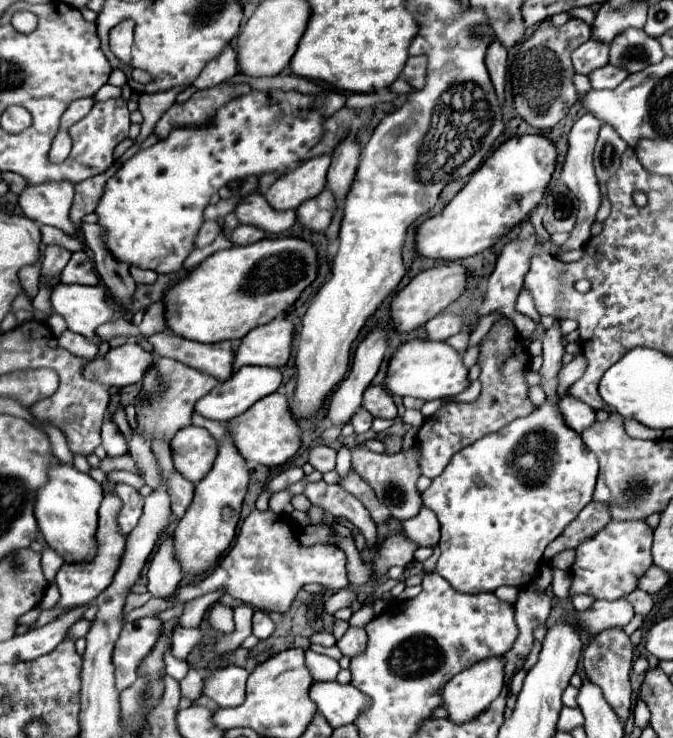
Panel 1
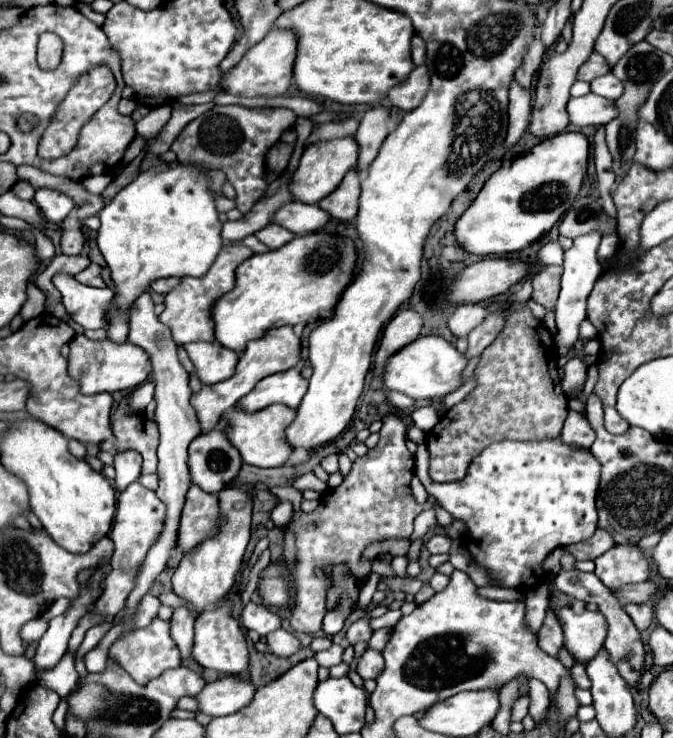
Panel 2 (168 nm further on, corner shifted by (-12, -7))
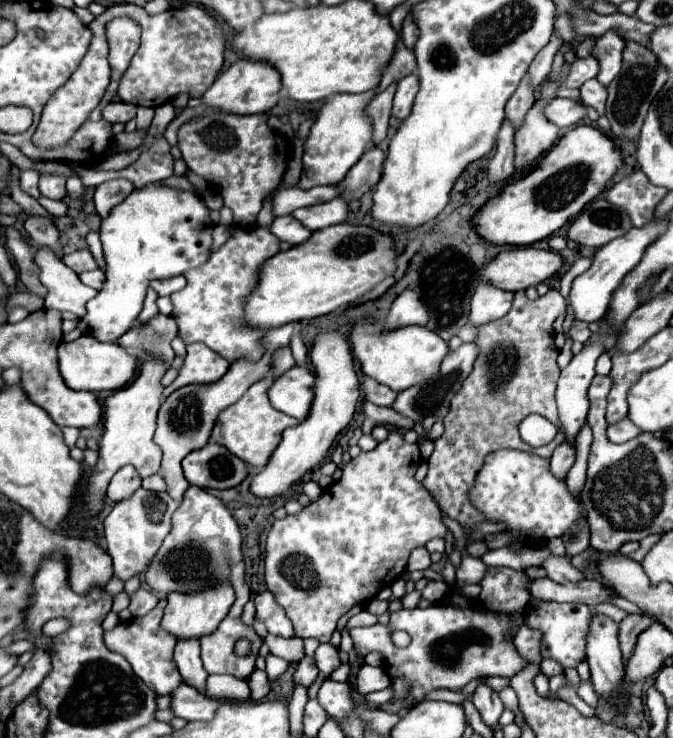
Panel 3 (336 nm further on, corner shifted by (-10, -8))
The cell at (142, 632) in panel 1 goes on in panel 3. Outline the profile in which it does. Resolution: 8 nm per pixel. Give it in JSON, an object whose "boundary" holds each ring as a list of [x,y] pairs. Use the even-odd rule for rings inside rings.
{"boundary":[[[152,609],[148,615],[144,615],[142,619],[130,619],[130,621],[122,621],[118,623],[112,631],[104,633],[104,643],[110,651],[120,653],[126,657],[126,661],[132,665],[134,673],[150,687],[154,689],[158,695],[168,695],[172,693],[180,683],[182,683],[182,675],[176,669],[176,663],[172,659],[172,651],[176,645],[176,639],[172,635],[166,635],[162,631],[162,609]]]}

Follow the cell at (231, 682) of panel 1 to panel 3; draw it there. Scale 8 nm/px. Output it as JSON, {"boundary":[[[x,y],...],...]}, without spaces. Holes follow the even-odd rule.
{"boundary":[[[182,683],[174,693],[172,693],[172,711],[176,717],[182,717],[186,721],[206,721],[214,719],[214,711],[222,701],[212,699],[200,691],[194,691],[194,687]]]}

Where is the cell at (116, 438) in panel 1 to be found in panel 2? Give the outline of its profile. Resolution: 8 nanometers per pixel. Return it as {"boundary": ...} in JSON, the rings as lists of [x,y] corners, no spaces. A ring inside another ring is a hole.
{"boundary":[[[126,452],[126,454],[114,454],[114,468],[116,468],[116,478],[114,478],[114,484],[116,484],[116,490],[126,490],[128,484],[136,482],[138,476],[140,476],[140,468],[142,468],[142,462],[140,462],[140,454],[136,452]]]}

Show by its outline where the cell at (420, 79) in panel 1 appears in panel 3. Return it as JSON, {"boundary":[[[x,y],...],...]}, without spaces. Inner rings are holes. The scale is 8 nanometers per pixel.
{"boundary":[[[412,73],[412,75],[406,75],[404,79],[398,81],[396,97],[394,97],[394,107],[392,107],[392,115],[398,117],[400,121],[410,115],[414,97],[416,97],[416,93],[418,93],[418,87],[420,87],[420,81],[418,81],[418,77],[416,77],[414,73]]]}

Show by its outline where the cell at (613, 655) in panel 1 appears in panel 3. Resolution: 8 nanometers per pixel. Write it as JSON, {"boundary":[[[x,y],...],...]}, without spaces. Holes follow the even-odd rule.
{"boundary":[[[550,555],[544,565],[546,567],[546,573],[548,577],[554,581],[554,583],[576,583],[580,579],[586,579],[582,571],[578,571],[576,567],[572,567],[570,559],[568,557],[558,557],[558,555]]]}

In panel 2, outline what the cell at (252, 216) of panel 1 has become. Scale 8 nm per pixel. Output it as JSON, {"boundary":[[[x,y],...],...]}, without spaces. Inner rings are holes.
{"boundary":[[[290,202],[284,204],[276,214],[276,224],[282,224],[284,228],[292,230],[294,234],[308,234],[316,232],[330,220],[328,212],[322,210],[318,204],[302,204],[302,202]]]}

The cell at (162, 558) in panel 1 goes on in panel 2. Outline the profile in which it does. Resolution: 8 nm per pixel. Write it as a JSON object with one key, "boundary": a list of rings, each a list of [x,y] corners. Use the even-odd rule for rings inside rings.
{"boundary":[[[180,606],[174,610],[172,616],[172,640],[176,642],[182,660],[192,660],[192,644],[194,644],[194,618],[188,614],[186,606]]]}

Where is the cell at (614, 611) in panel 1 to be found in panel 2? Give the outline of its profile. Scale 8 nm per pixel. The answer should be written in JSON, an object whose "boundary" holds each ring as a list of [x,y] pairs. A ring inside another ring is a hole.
{"boundary":[[[572,600],[558,608],[556,618],[564,632],[564,650],[568,650],[576,662],[586,664],[592,660],[606,638],[606,618],[600,612],[586,610],[584,602],[580,600]]]}

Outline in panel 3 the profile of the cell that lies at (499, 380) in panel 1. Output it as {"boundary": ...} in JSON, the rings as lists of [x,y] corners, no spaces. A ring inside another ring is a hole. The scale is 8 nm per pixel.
{"boundary":[[[550,289],[544,297],[530,301],[524,291],[514,293],[514,303],[510,311],[492,323],[486,323],[478,329],[476,345],[480,349],[474,363],[474,371],[462,383],[458,395],[450,403],[450,411],[444,419],[444,433],[434,441],[434,451],[428,459],[428,475],[422,485],[438,503],[440,511],[456,519],[462,527],[484,521],[468,501],[468,489],[474,485],[476,473],[484,463],[484,457],[498,449],[520,449],[536,453],[550,459],[556,445],[564,441],[558,409],[556,409],[556,381],[560,367],[556,363],[558,349],[554,345],[552,323],[558,315],[564,315],[566,305],[558,291]],[[492,371],[510,371],[508,379],[498,383]],[[538,413],[552,421],[558,427],[558,433],[552,443],[544,447],[530,447],[520,439],[518,423],[530,415]]]}

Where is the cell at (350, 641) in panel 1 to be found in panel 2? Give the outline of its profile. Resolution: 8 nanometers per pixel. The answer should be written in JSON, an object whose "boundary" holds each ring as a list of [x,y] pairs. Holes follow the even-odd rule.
{"boundary":[[[366,650],[358,662],[358,674],[368,680],[368,678],[376,678],[380,672],[384,670],[384,658],[380,652],[376,650]]]}

